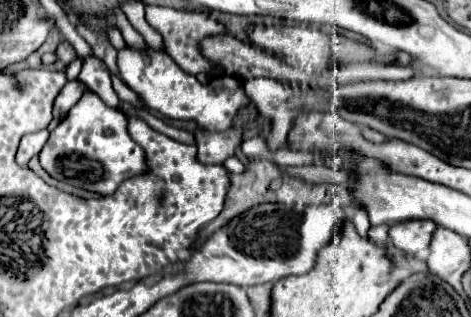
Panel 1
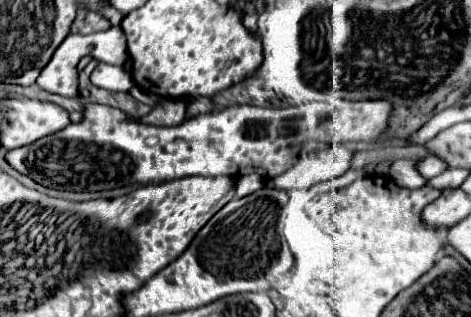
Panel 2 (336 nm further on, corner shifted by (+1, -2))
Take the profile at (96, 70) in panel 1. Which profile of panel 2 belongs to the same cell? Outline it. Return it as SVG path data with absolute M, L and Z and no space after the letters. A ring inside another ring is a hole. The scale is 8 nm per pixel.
M98 64L90 80L94 86L106 88L106 90L130 90L134 86L130 74L126 74L120 66L110 66L110 64Z

